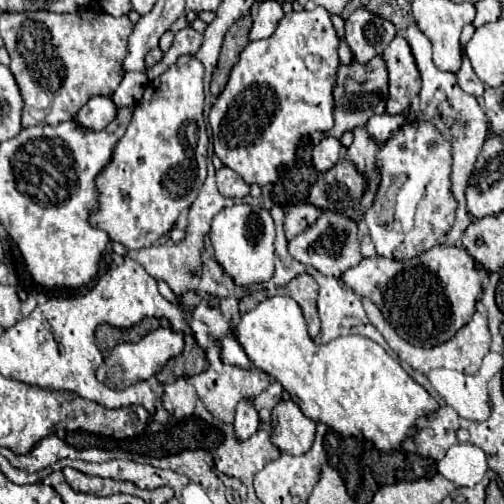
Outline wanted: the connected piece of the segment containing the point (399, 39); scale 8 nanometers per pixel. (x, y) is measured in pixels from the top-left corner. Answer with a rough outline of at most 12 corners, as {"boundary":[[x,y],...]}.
{"boundary":[[402,34],[384,50],[386,112],[406,110],[420,92],[412,48]]}

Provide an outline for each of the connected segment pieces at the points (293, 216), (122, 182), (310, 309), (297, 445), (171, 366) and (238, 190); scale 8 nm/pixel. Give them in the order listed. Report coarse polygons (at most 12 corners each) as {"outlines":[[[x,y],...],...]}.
{"outlines":[[[310,204],[290,208],[284,222],[286,238],[306,230],[320,216]],[[204,66],[152,80],[90,224],[152,246],[206,178]],[[308,274],[276,288],[300,304],[308,334],[316,338],[320,318],[316,280]],[[292,400],[272,410],[272,442],[280,452],[304,454],[316,422]],[[188,340],[164,370],[186,378],[208,368],[204,350]],[[230,168],[216,172],[220,194],[244,198],[250,186]]]}

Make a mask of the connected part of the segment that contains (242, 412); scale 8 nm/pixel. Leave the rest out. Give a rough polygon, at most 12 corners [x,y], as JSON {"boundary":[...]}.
{"boundary":[[250,400],[236,408],[234,434],[248,440],[260,426]]}

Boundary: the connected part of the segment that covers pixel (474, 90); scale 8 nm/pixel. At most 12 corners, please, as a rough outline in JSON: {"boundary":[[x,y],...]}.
{"boundary":[[468,58],[462,60],[456,80],[466,94],[482,96],[484,84]]}

